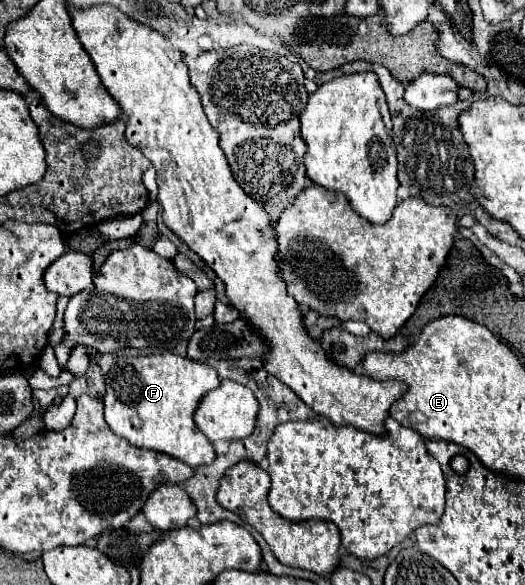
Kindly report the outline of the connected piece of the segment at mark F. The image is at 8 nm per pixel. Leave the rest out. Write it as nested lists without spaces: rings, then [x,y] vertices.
[[[175,353],[131,357],[119,361],[107,373],[107,393],[103,397],[105,419],[113,433],[135,447],[167,453],[191,467],[207,465],[215,459],[215,451],[211,441],[193,423],[193,411],[201,397],[217,387],[217,371],[207,363]]]

